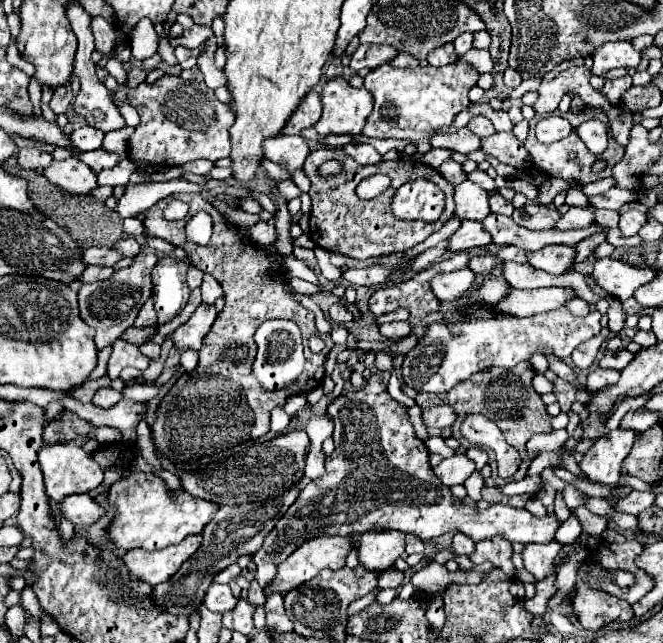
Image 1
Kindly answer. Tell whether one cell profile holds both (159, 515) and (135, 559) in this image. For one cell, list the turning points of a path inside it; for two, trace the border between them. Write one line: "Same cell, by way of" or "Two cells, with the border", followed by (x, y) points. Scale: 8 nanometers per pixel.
Two cells, with the border (122, 554), (133, 550), (133, 548), (144, 548), (150, 551), (160, 550), (167, 546), (180, 544), (187, 536), (202, 534)

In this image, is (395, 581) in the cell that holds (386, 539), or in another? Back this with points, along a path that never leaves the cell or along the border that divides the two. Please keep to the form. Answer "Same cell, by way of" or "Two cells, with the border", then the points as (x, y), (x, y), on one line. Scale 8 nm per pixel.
Two cells, with the border (380, 575), (394, 567)

